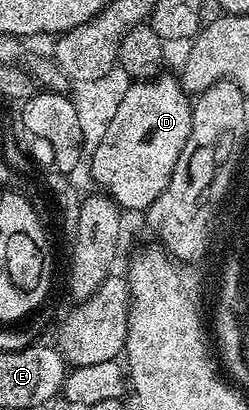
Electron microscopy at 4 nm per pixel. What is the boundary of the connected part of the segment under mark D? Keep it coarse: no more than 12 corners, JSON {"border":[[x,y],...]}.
{"border":[[175,74],[133,82],[92,157],[125,212],[160,196],[190,137]]}

